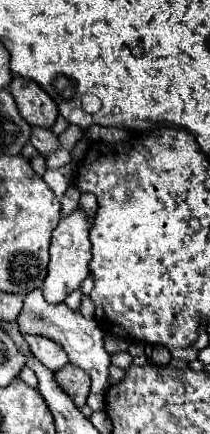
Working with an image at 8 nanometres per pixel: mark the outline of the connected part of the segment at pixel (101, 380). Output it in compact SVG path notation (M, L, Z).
M34 290L28 292L24 298L24 308L18 316L18 326L22 330L22 334L40 334L40 336L48 336L52 340L56 340L58 344L62 344L62 348L66 350L68 358L72 364L80 366L84 372L90 374L92 378L92 394L106 394L108 390L108 368L110 368L110 356L104 350L104 332L98 326L96 320L86 320L84 316L72 312L66 304L58 304L52 306L44 300L42 290Z

